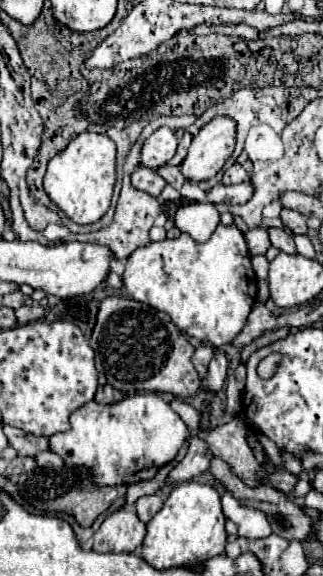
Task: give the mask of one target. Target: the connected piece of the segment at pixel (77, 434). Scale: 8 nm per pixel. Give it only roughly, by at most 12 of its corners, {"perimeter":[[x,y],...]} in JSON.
{"perimeter":[[154,392],[85,404],[49,448],[93,484],[153,478],[191,438]]}

